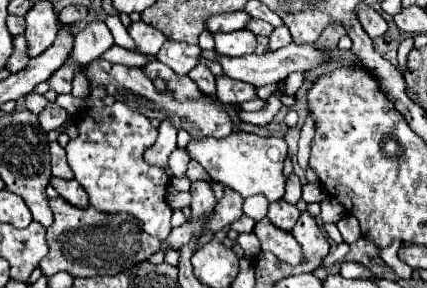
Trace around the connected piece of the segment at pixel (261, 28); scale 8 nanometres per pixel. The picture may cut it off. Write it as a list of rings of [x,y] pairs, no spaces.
[[[252,20],[252,22],[248,22],[250,26],[246,26],[250,32],[254,32],[256,36],[270,36],[272,34],[272,30],[274,30],[274,26],[272,24],[268,24],[268,22],[264,22],[264,20]]]

